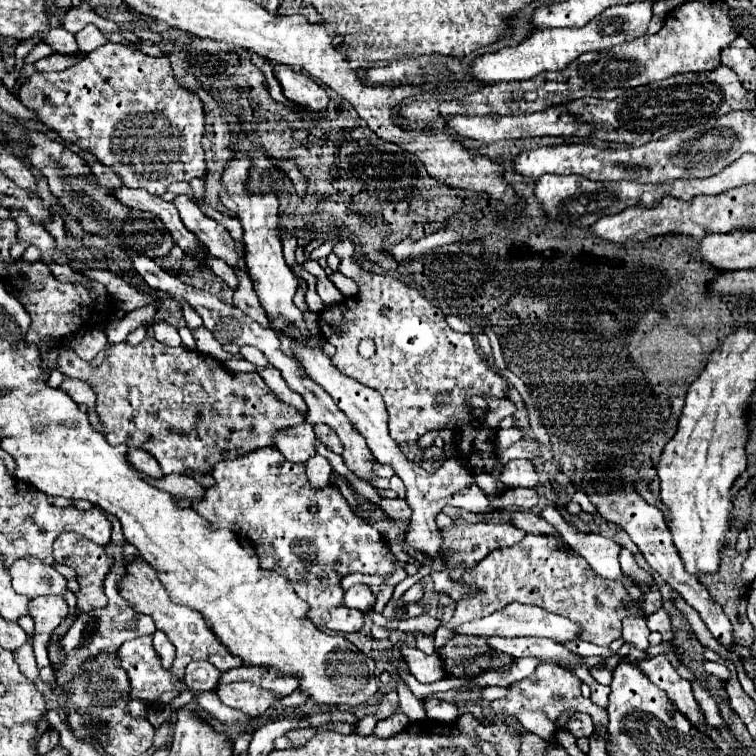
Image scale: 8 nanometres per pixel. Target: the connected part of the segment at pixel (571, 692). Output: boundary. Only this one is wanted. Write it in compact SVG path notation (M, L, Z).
M542 663L532 677L528 677L528 679L516 683L514 687L510 687L510 693L504 699L492 701L490 703L490 711L492 713L508 713L508 715L514 715L520 709L540 709L540 711L544 711L548 715L550 721L556 721L562 711L576 709L576 711L588 713L594 719L594 725L600 727L596 733L600 737L608 739L608 731L606 731L608 715L606 715L606 711L600 709L598 705L594 705L590 699L584 699L582 693L580 693L580 685L582 685L582 681L578 677L574 677L568 669L562 669L562 667L550 665L550 663Z

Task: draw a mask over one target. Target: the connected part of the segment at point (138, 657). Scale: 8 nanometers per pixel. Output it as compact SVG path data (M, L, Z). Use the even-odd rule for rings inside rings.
M152 635L136 637L124 643L118 649L118 657L120 657L120 667L124 667L132 683L132 691L130 691L132 699L156 703L164 691L186 689L172 677L168 669L162 667L160 657L152 647Z

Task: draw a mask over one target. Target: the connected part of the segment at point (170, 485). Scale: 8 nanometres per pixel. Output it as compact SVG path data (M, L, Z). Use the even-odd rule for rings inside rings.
M146 473L142 475L150 485L154 485L156 489L162 489L170 495L176 495L176 493L184 493L184 497L196 497L196 501L204 499L204 487L198 485L194 479L186 477L186 475L164 475L160 479L154 479L154 477L148 477Z

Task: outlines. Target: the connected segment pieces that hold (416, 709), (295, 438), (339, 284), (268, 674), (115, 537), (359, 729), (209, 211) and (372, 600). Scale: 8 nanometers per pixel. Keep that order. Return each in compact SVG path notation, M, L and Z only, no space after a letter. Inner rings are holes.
M402 680L398 681L397 693L399 696L399 706L401 711L407 715L411 723L426 718L423 703L413 695L411 690Z
M304 421L300 425L280 430L274 435L274 445L292 463L304 463L316 455L314 431Z
M332 273L332 275L328 275L328 279L334 283L334 287L342 293L342 295L346 295L346 297L352 297L354 293L358 293L358 285L352 281L352 279L348 279L348 277L344 277L342 273Z
M238 667L238 669L224 671L222 677L220 677L220 685L232 683L232 681L248 681L248 683L260 685L264 689L276 691L282 697L286 697L286 695L290 695L292 691L298 689L300 677L298 679L294 675L284 677L284 673L280 673L276 669L268 669L268 667L264 667L264 669L262 667Z
M94 505L98 511L102 511L104 513L104 517L108 517L110 521L112 521L112 543L118 543L118 545L124 545L126 541L124 541L124 537L122 537L122 529L120 529L120 521L114 517L114 515L110 515L110 513L106 513L100 505Z
M374 714L366 715L355 726L355 733L361 737L371 735L378 719Z
M204 202L200 205L200 208L206 216L223 225L229 231L232 238L234 240L240 241L244 248L243 228L237 218L228 217L221 212L208 207L208 204Z
M354 585L346 591L344 603L350 609L358 609L362 613L368 613L376 605L376 597L374 597L374 593L370 591L368 585Z

